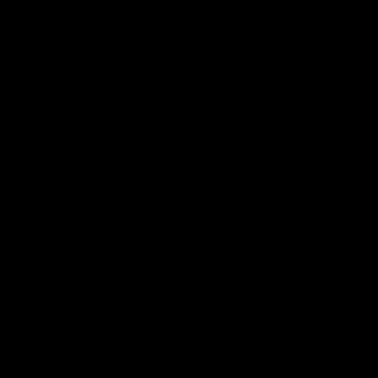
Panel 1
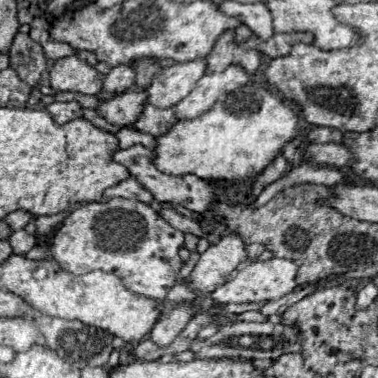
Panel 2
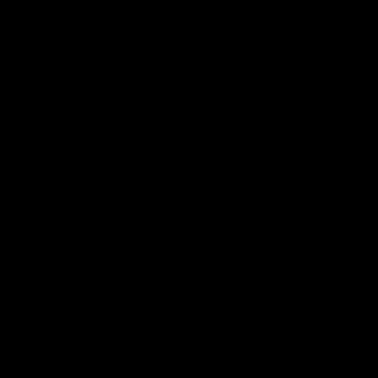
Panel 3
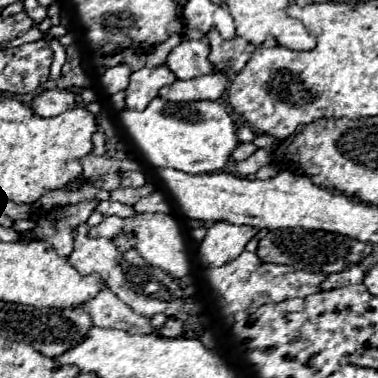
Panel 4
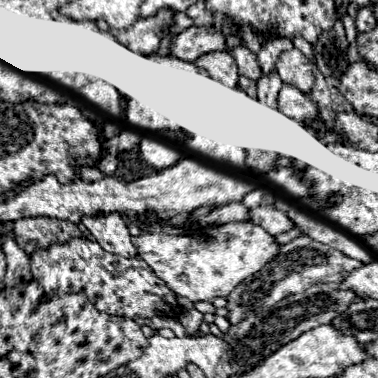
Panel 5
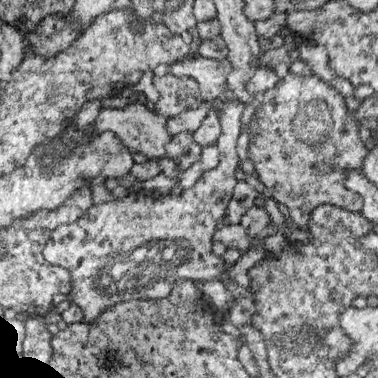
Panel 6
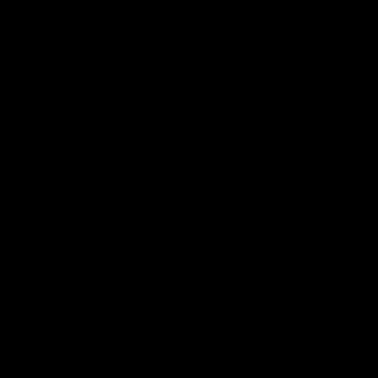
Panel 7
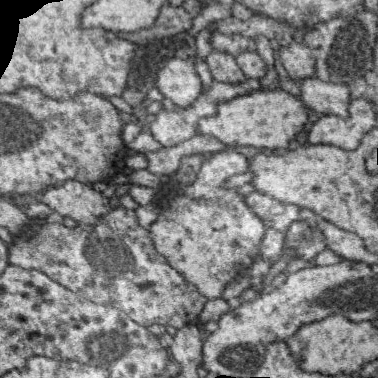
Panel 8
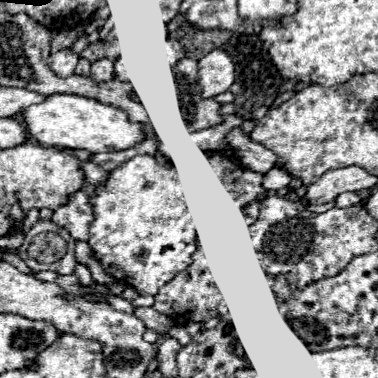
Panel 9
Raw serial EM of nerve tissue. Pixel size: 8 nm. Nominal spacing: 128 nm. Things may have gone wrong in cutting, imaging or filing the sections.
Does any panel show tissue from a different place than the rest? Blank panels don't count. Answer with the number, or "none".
6

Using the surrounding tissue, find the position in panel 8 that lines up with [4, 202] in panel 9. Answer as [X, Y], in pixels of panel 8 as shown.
[346, 193]

